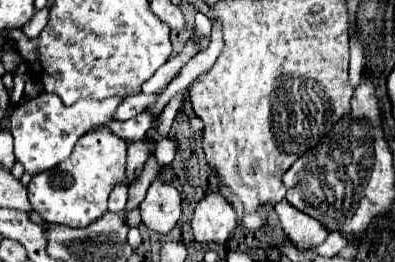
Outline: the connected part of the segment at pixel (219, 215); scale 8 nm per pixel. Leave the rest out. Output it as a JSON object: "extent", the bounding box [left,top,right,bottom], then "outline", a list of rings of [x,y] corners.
{"extent":[193,194,237,244],"outline":[[[205,194],[193,214],[193,232],[197,242],[225,244],[237,228],[237,214],[221,194]]]}

